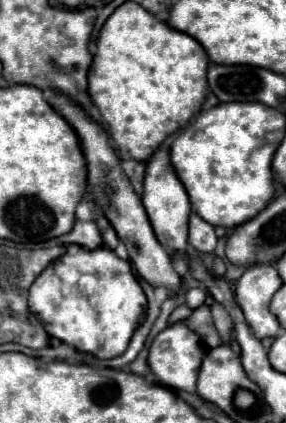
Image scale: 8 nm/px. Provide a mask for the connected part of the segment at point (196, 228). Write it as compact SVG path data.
M195 212L189 216L189 244L197 252L213 252L217 244L215 228L203 218L199 218L199 214Z

